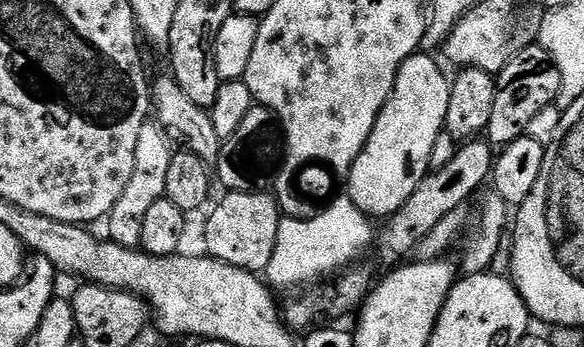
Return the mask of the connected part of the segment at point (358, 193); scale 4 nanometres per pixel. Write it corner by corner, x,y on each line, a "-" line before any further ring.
427,52
410,54
401,64
397,72
397,80
393,84
393,92
389,100
381,108
377,116
377,124
351,169
351,175
345,180
346,197
353,200
353,204
360,212
372,220
390,219
413,196
413,192
424,178
427,177
430,166
430,153
433,152
434,141
439,133
445,130
445,112
449,112
449,92
451,84
448,75
443,75
443,70
430,58

